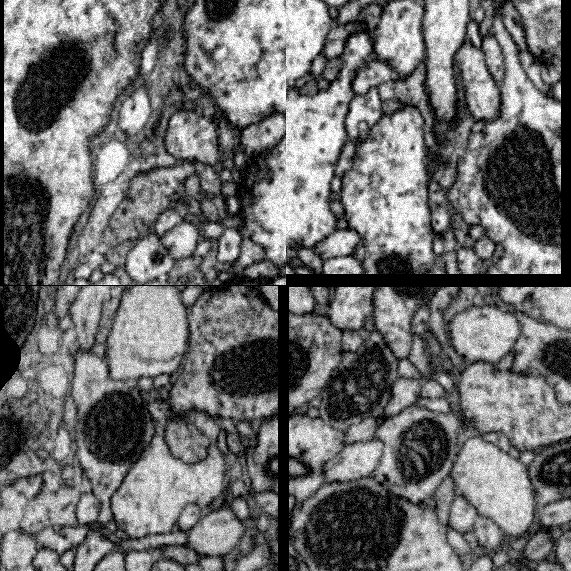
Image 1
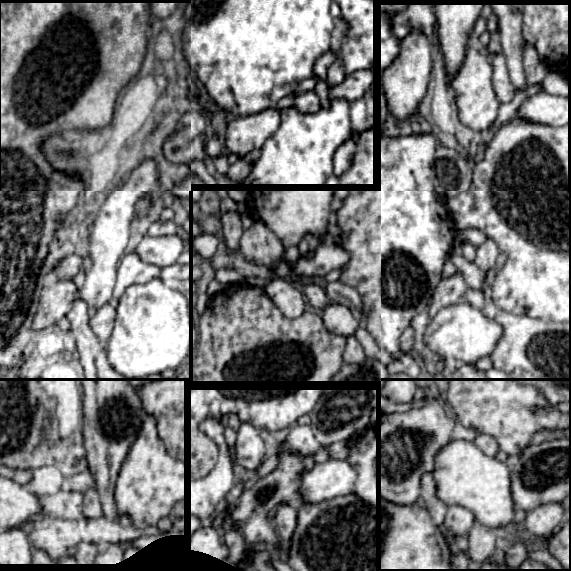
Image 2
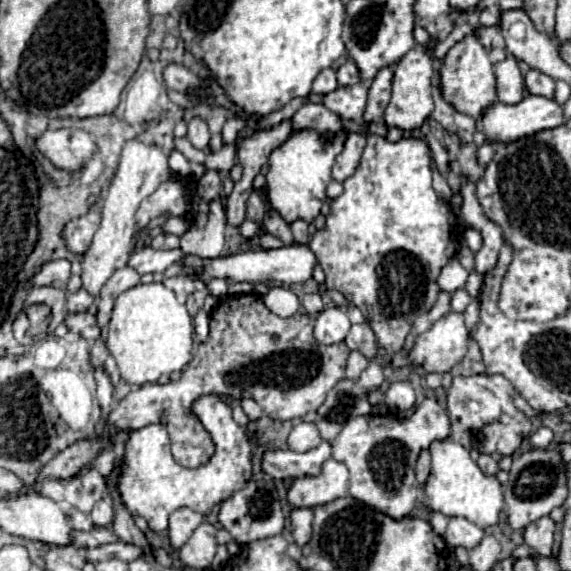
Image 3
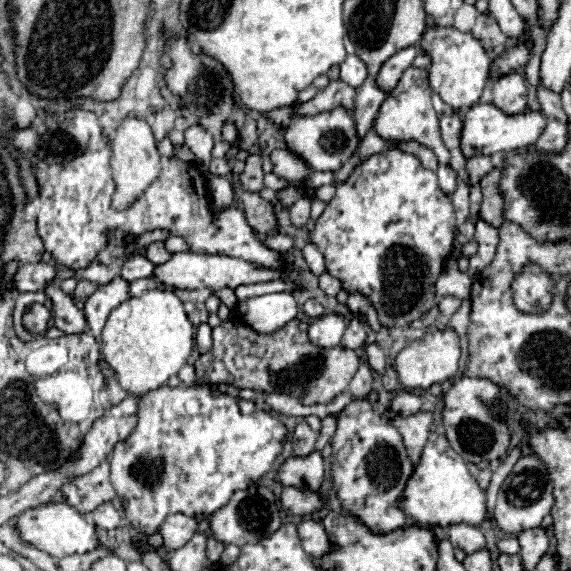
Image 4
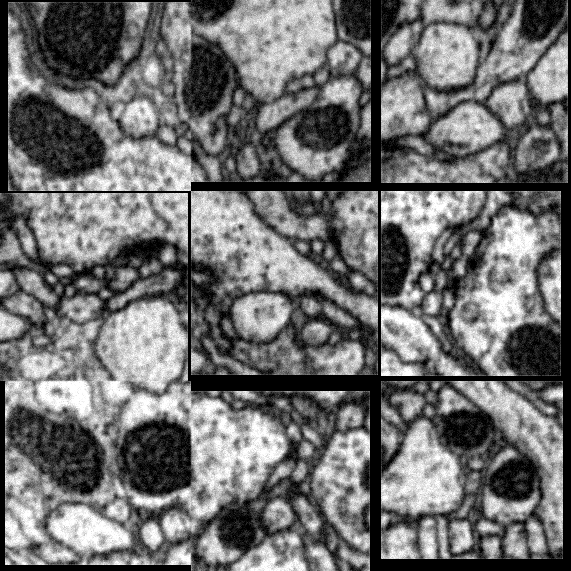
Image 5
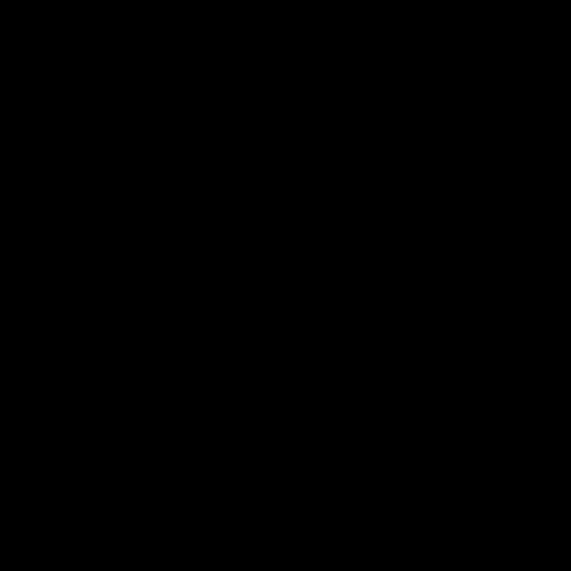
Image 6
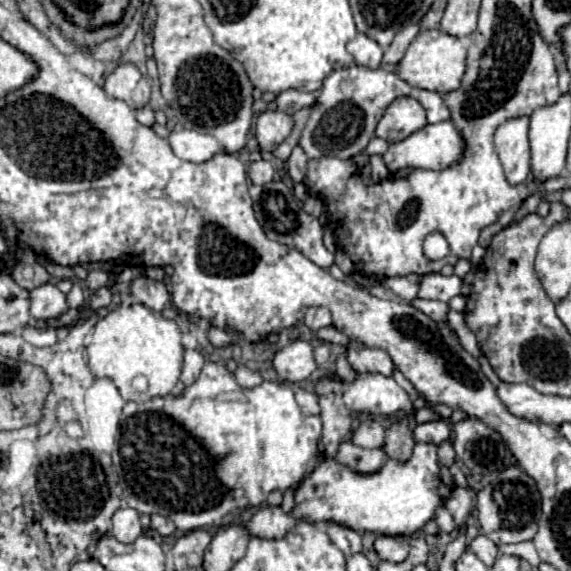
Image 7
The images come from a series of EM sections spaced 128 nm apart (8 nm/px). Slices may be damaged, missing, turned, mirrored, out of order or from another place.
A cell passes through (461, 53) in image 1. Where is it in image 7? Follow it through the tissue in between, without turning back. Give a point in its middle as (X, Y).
(436, 62)

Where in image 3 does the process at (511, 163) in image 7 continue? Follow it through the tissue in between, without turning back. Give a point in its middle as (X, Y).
(510, 87)

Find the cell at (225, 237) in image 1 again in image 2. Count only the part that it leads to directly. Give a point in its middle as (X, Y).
(231, 222)

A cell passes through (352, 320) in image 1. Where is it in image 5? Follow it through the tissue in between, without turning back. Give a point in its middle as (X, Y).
(317, 332)

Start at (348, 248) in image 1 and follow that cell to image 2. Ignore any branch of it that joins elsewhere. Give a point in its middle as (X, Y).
(327, 258)

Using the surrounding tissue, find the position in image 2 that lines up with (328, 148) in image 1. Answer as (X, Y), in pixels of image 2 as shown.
(330, 153)

